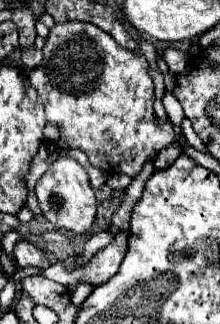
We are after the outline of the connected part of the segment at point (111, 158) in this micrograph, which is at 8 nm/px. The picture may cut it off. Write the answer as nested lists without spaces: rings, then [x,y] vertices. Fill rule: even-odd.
[[[55,24],[43,46],[43,62],[33,68],[29,82],[45,106],[47,122],[59,128],[61,142],[83,150],[95,168],[109,174],[125,172],[133,178],[145,162],[175,142],[173,126],[157,124],[147,60],[123,50],[93,24]]]

